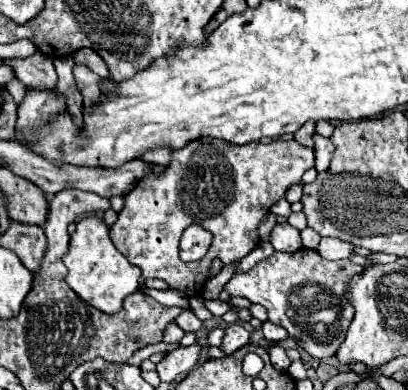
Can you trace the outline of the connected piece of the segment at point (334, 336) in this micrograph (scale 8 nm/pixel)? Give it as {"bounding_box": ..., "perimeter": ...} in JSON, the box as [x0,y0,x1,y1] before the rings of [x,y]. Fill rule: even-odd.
{"bounding_box":[226,249,362,361],"perimeter":[[[298,249],[294,253],[276,251],[248,273],[232,275],[226,291],[234,297],[246,297],[250,303],[264,305],[272,323],[284,327],[310,357],[324,361],[334,357],[346,337],[354,317],[354,307],[346,299],[346,291],[350,279],[362,271],[362,265],[354,265],[348,259],[328,261],[310,249]]]}

